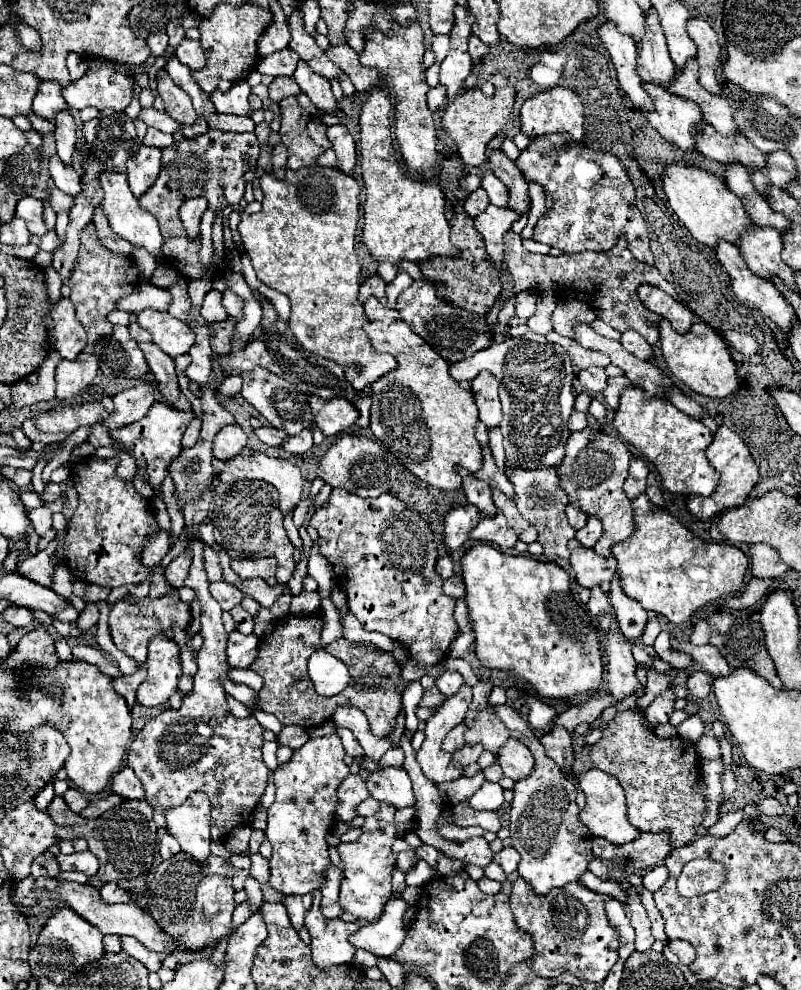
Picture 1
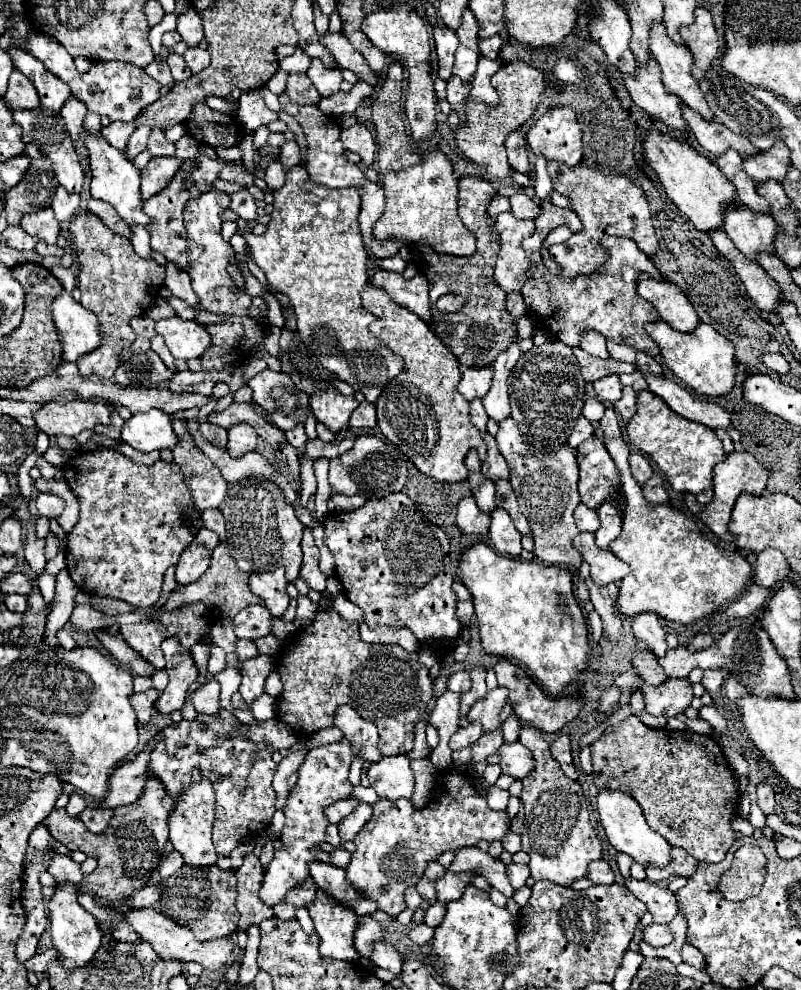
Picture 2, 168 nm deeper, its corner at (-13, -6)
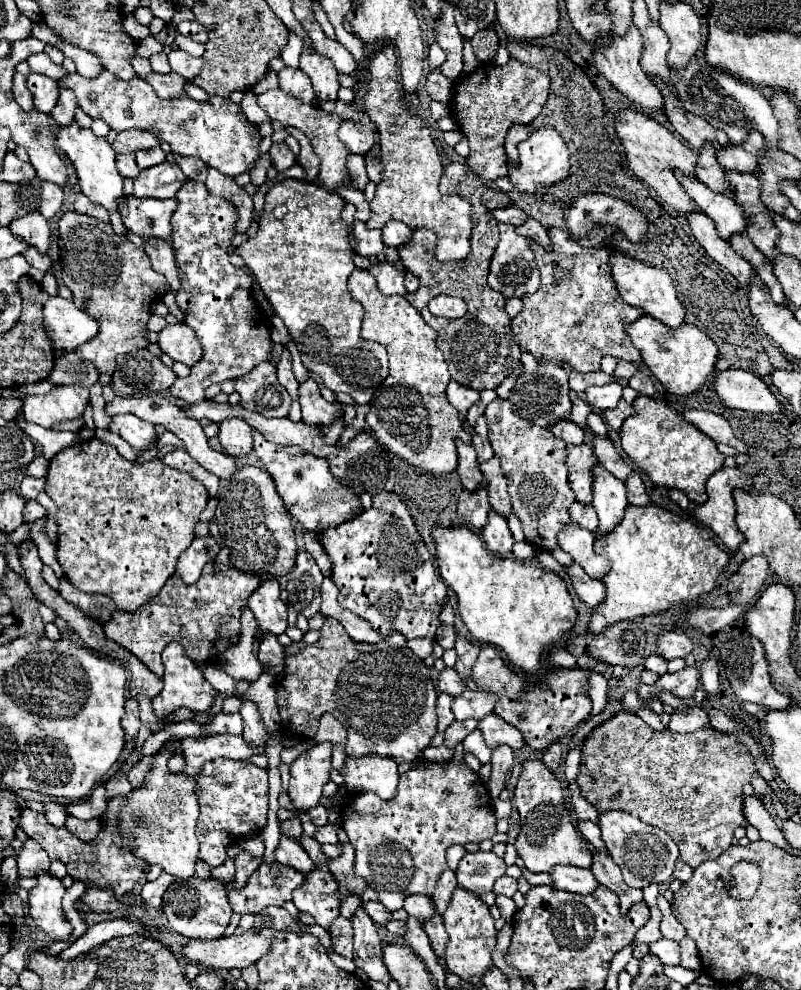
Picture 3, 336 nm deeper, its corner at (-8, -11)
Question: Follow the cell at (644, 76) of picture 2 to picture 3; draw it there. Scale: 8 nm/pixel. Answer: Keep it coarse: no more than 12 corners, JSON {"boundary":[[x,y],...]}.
{"boundary":[[642,34],[594,50],[600,74],[644,112],[664,98],[640,66]]}

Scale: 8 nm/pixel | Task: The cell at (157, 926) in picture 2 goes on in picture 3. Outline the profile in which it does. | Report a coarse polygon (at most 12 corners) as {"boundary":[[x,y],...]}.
{"boundary":[[284,908],[256,914],[248,932],[182,946],[204,970],[254,964],[278,930],[298,932]]}

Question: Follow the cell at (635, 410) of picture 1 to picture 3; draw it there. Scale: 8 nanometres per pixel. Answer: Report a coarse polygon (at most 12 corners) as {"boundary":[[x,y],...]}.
{"boundary":[[638,396],[622,450],[652,482],[704,504],[714,440]]}

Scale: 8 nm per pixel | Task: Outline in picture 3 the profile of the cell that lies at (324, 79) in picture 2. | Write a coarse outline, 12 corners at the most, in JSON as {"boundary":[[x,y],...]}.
{"boundary":[[304,46],[300,70],[318,100],[336,100],[338,72]]}

